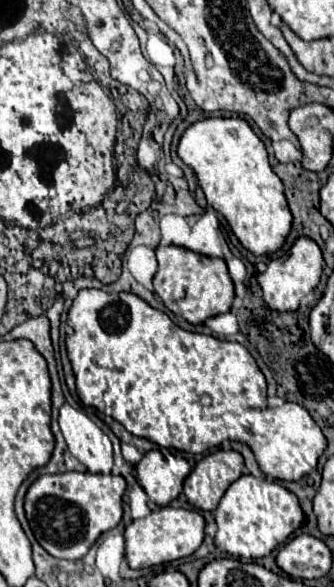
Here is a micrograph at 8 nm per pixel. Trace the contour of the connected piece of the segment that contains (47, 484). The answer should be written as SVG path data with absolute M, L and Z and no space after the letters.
M61 472L39 476L25 494L25 516L33 536L55 558L83 558L103 532L121 522L125 486L123 476L113 474Z

